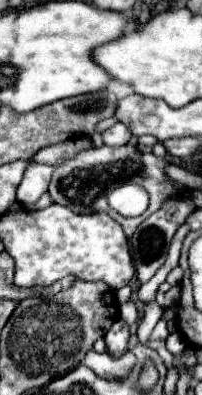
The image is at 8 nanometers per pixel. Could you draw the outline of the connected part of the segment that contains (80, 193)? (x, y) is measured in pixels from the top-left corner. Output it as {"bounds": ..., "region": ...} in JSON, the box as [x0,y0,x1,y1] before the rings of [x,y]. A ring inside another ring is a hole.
{"bounds":[49,144,179,236],"region":[[[125,144],[125,146],[117,146],[117,148],[109,148],[109,146],[89,148],[89,150],[81,150],[75,158],[71,158],[55,168],[51,184],[49,184],[49,194],[51,194],[53,202],[69,206],[69,210],[79,212],[79,214],[89,214],[89,212],[97,212],[97,210],[107,212],[111,218],[115,218],[123,226],[125,236],[133,236],[135,228],[141,224],[141,218],[147,218],[157,208],[161,208],[161,202],[165,202],[173,196],[179,196],[179,190],[175,188],[173,180],[163,174],[163,166],[165,166],[163,158],[157,158],[155,154],[143,154],[133,144]],[[123,182],[135,182],[135,184],[143,182],[139,186],[143,186],[149,194],[149,208],[137,218],[125,218],[107,204],[107,196]]]}

